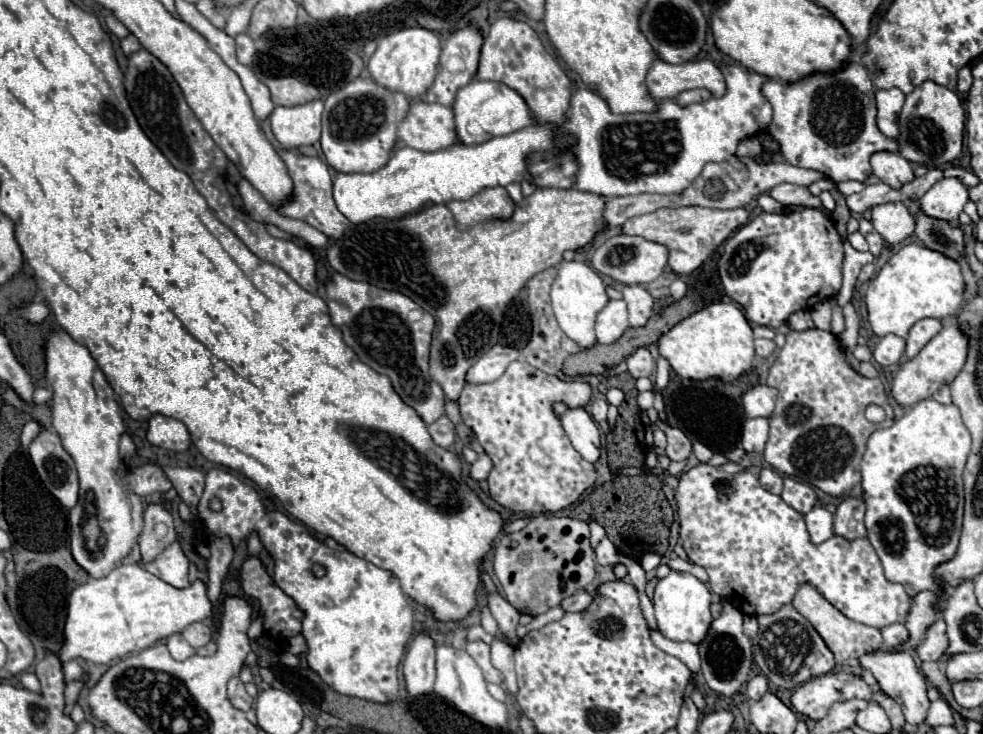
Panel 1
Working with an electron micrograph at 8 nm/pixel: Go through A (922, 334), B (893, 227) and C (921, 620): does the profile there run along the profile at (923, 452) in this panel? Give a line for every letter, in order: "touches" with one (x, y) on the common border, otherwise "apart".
A: apart
B: apart
C: touches (924, 591)

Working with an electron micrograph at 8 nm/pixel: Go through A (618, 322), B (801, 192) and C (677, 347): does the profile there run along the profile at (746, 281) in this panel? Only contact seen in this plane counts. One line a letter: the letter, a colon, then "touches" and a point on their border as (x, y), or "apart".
A: apart
B: touches (804, 206)
C: touches (741, 309)

